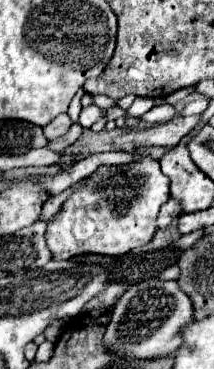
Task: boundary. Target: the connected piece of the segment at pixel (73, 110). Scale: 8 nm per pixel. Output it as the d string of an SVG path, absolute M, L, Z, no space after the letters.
M81 88L76 93L76 95L74 96L73 100L71 101L71 103L69 105L67 114L69 115L69 117L71 118L73 123L78 122L79 114L82 109L81 98L83 97L84 94L85 94L85 91L83 88Z

